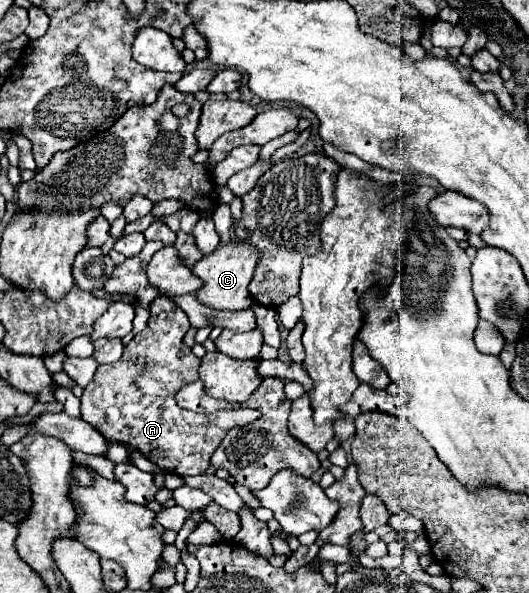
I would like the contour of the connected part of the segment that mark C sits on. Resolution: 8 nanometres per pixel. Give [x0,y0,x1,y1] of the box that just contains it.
[192,243,260,311]

